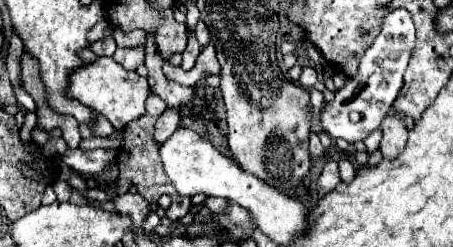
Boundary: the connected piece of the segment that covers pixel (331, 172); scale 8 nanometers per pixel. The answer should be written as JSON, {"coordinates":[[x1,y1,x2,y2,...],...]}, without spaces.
{"coordinates":[[328,159,320,177,318,177,318,195,324,197,326,193,330,193,336,185,340,183,340,173,338,173,338,163]]}

